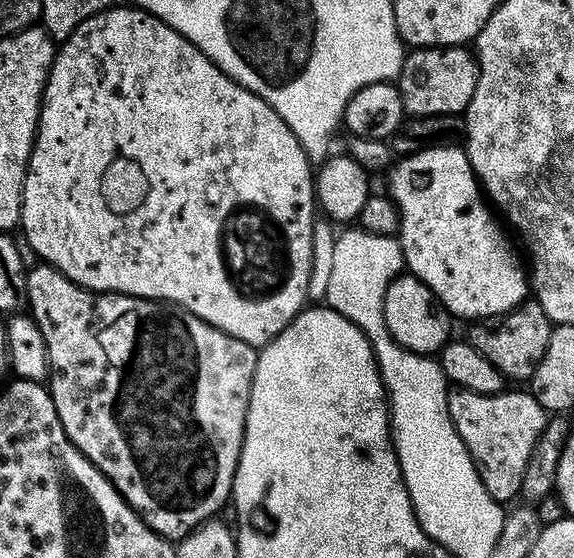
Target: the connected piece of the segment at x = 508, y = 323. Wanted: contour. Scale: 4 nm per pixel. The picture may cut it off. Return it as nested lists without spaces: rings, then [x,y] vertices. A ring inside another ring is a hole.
[[[525,299],[512,311],[507,312],[492,322],[476,322],[466,333],[466,339],[478,354],[482,354],[492,363],[500,373],[509,381],[524,380],[531,381],[538,362],[542,362],[542,354],[546,354],[546,345],[550,342],[550,334],[554,325],[546,310],[536,299]],[[496,324],[496,325],[495,325]]]

